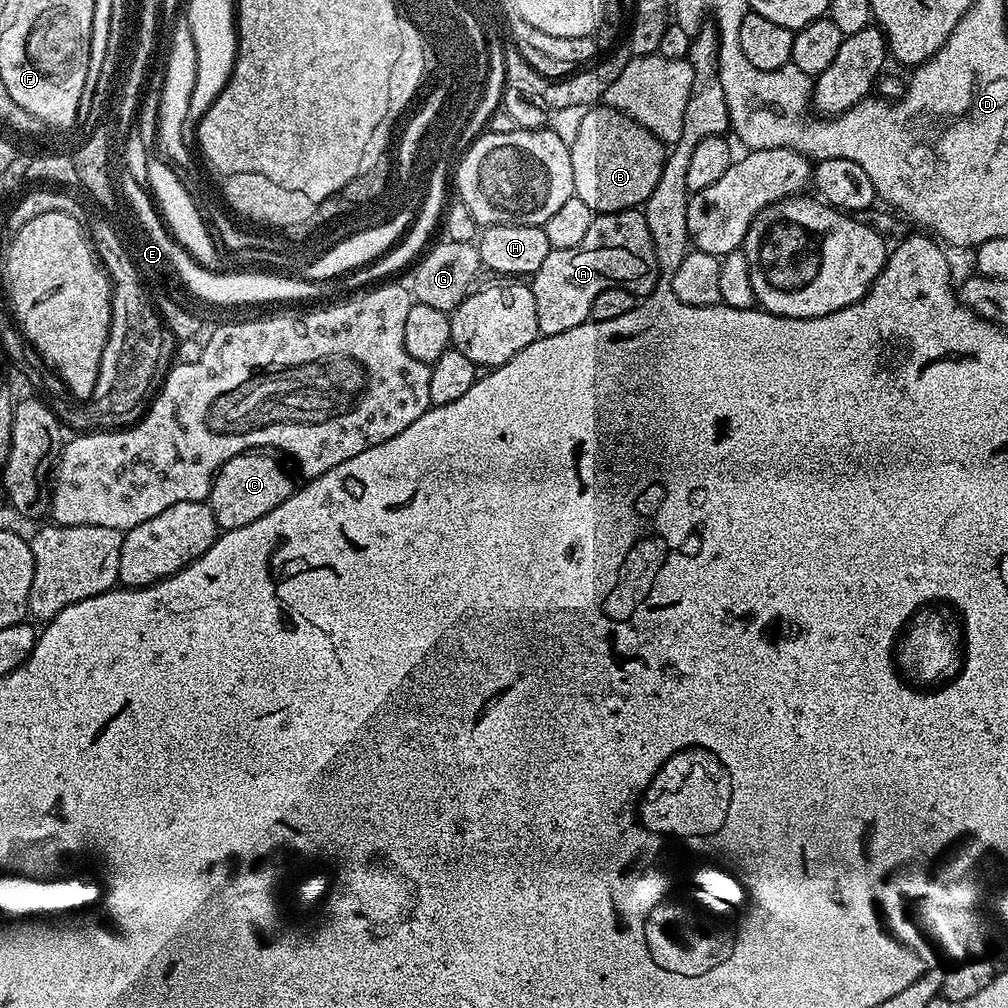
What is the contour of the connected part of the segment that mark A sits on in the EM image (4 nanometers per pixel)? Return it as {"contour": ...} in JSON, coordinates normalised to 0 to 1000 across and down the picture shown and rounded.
{"contour":[[[620,208],[618,210],[600,210],[598,212],[588,213],[585,220],[585,229],[581,231],[581,236],[577,236],[577,240],[573,240],[573,244],[569,244],[565,248],[554,248],[550,246],[546,252],[542,252],[542,260],[538,260],[538,264],[534,264],[534,268],[529,270],[526,275],[526,285],[530,292],[530,308],[534,308],[534,327],[536,333],[549,333],[550,331],[558,331],[558,327],[569,327],[569,323],[584,320],[585,304],[589,301],[589,296],[593,296],[593,292],[597,292],[597,288],[602,286],[620,286],[625,288],[632,295],[638,296],[652,285],[653,271],[651,265],[649,240],[646,239],[644,225],[641,222],[641,216],[638,209]]]}

